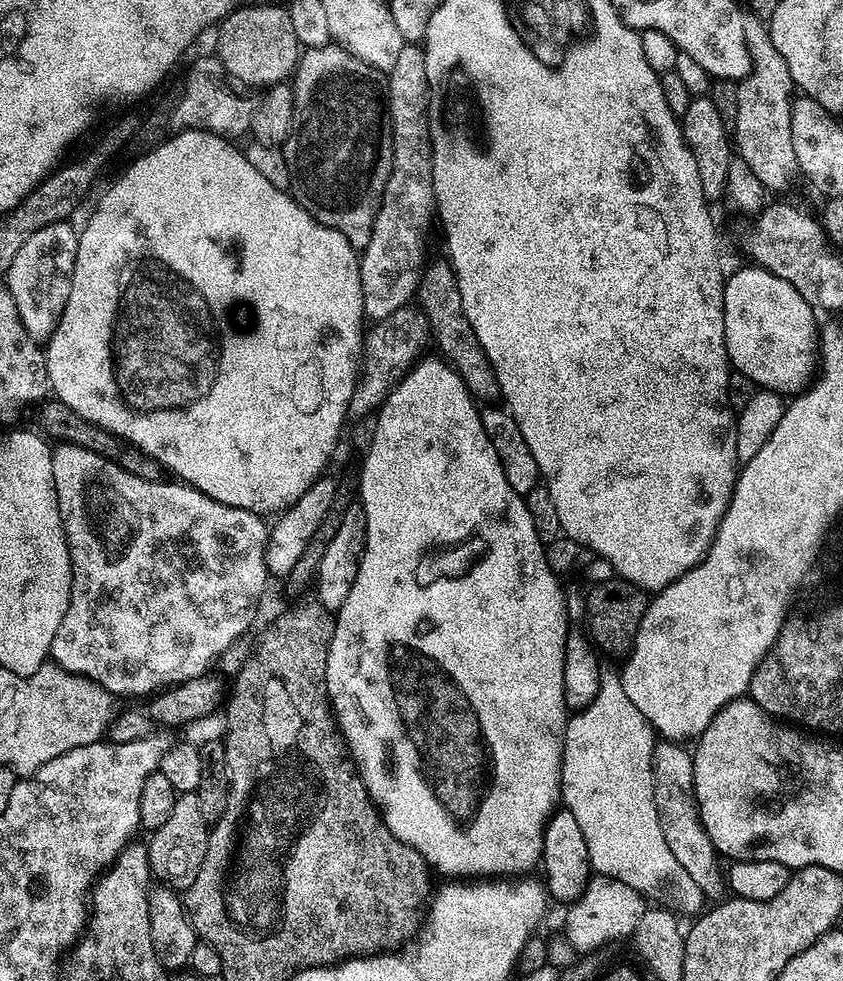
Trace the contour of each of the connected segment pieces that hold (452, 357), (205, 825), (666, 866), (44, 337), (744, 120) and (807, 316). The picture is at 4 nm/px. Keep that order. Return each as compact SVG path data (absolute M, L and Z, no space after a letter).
M447 258L429 259L425 263L415 299L420 300L419 311L424 313L431 339L440 347L439 355L455 368L477 401L495 401L492 399L500 396L500 387L494 366L490 366L490 358L486 358L486 350L482 350L482 342L478 342L478 334L474 334L474 326L470 326L470 318L466 318L466 310L462 310L462 294L458 294L456 275Z
M199 791L179 793L174 802L174 810L166 820L166 826L155 828L151 833L152 840L147 841L148 861L152 867L153 877L161 885L177 893L187 893L188 888L194 886L194 878L198 878L198 870L206 858L209 831L210 821L202 818Z
M605 671L600 677L600 689L595 698L586 707L579 709L575 714L569 715L568 725L564 728L563 741L564 754L560 762L560 796L562 797L562 804L564 800L563 807L570 814L574 814L575 820L578 821L579 829L582 830L582 834L586 837L586 860L590 865L591 871L601 876L618 878L618 882L626 882L626 886L634 886L634 890L641 892L649 901L655 902L657 905L677 914L685 912L688 918L695 918L701 915L706 908L706 897L702 894L702 890L698 890L698 882L694 882L694 878L690 878L690 874L686 874L686 870L682 870L682 865L678 863L678 858L674 858L674 854L670 854L670 846L666 846L666 838L662 838L662 826L658 818L658 810L654 806L652 752L656 749L657 737L652 731L652 726L646 722L646 718L642 718L638 706L634 706L634 702L630 702L630 698L626 698L626 690L622 690L622 682L615 671Z
M65 222L34 230L22 250L18 250L14 262L10 262L6 277L8 293L14 298L14 306L18 306L18 318L22 318L26 334L37 342L47 342L52 337L62 310L66 310L66 298L70 298L70 282L78 250L78 232L70 225Z
M755 18L745 19L744 41L748 47L748 53L752 59L752 70L743 80L736 84L738 94L738 118L734 129L734 152L739 159L744 160L747 166L754 172L764 190L769 192L784 192L792 184L792 179L797 179L798 169L794 158L794 138L790 134L790 114L792 113L792 101L794 99L794 85L790 66L786 66L786 60L782 54L778 54L776 44L772 40L767 27Z
M755 266L747 267L748 268L738 269L733 276L731 273L724 282L724 345L728 351L728 363L733 369L735 369L735 371L744 372L746 378L750 378L756 383L757 389L766 392L778 392L781 394L799 394L804 391L809 385L809 382L813 379L814 369L818 364L817 313L806 302L806 298L802 298L802 294L798 294L798 290L794 290L794 286L790 286L790 282L786 282L782 278L770 274L764 268L758 268Z

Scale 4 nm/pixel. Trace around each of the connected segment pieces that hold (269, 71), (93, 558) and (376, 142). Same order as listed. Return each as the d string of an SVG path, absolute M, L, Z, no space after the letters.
M251 4L237 8L220 21L214 52L233 80L253 89L264 90L273 84L285 83L295 73L296 65L300 63L302 45L298 42L298 34L294 34L292 14L287 7Z
M65 443L63 446L57 447L52 454L52 469L54 470L54 486L58 494L58 510L62 514L62 522L64 523L64 532L68 536L68 553L72 559L72 589L70 590L70 602L66 614L62 618L62 626L58 628L58 634L54 634L54 642L52 643L51 659L65 671L71 672L77 676L82 676L86 680L91 680L93 684L100 684L107 692L119 694L119 692L137 692L138 695L147 697L149 694L155 694L165 688L171 688L173 684L182 684L187 680L194 680L199 676L209 675L212 663L247 630L255 618L256 612L252 609L252 603L259 598L264 592L264 587L268 584L270 573L267 568L266 554L269 538L269 525L264 525L265 517L263 515L251 512L245 508L235 508L229 504L218 502L214 498L210 498L206 494L202 494L198 489L190 484L183 482L172 482L176 484L159 484L156 480L147 480L144 476L135 476L132 472L127 472L120 464L115 464L112 460L100 456L96 452L88 452L84 448L77 448L72 444Z
M342 48L342 58L348 60L348 68L336 68L340 72L328 72L316 80L310 92L295 92L296 119L294 135L285 140L282 151L286 166L290 170L290 195L306 211L330 230L336 230L350 246L363 250L370 242L374 230L374 218L386 190L386 182L392 169L392 127L388 121L386 92L376 81L377 73L365 65L348 50Z

